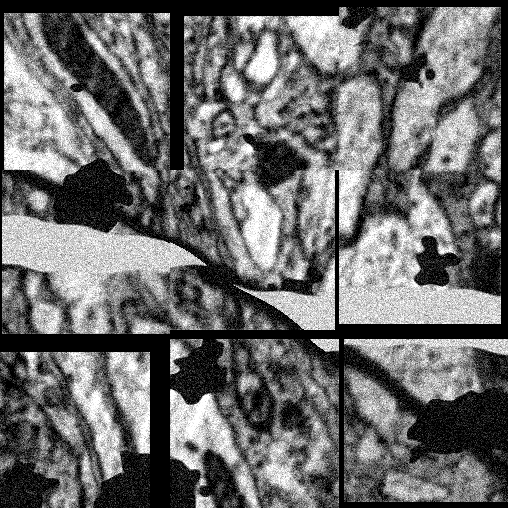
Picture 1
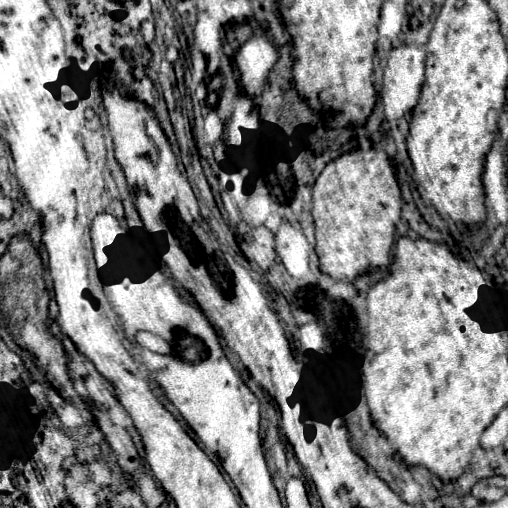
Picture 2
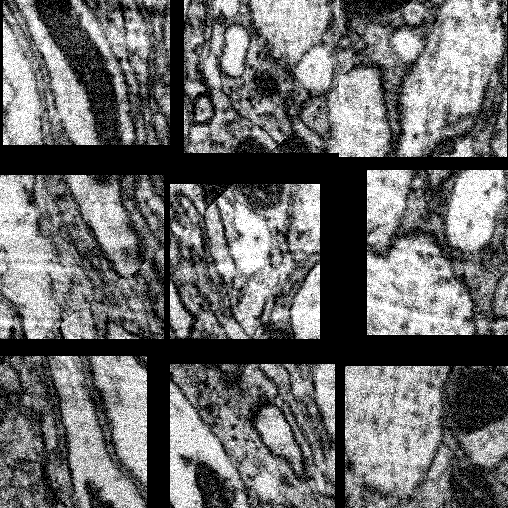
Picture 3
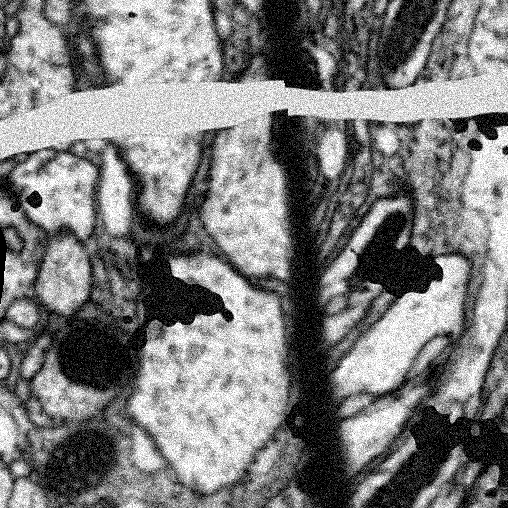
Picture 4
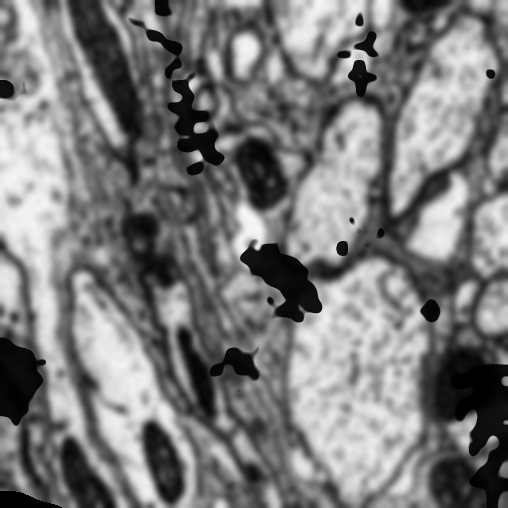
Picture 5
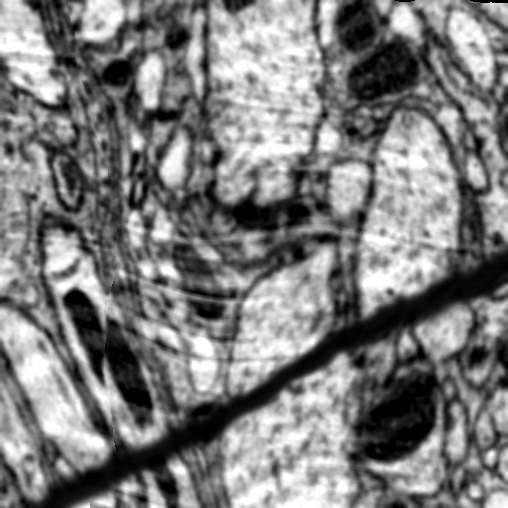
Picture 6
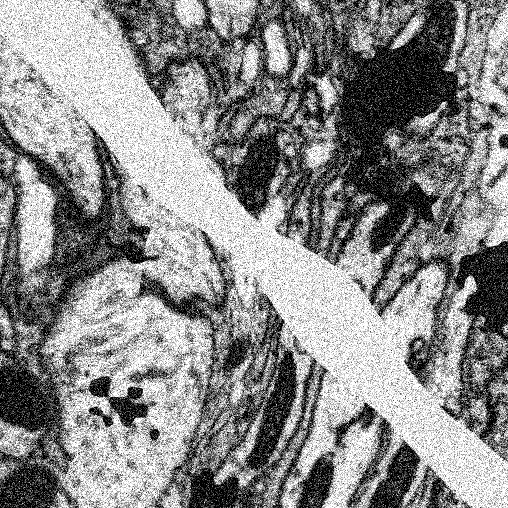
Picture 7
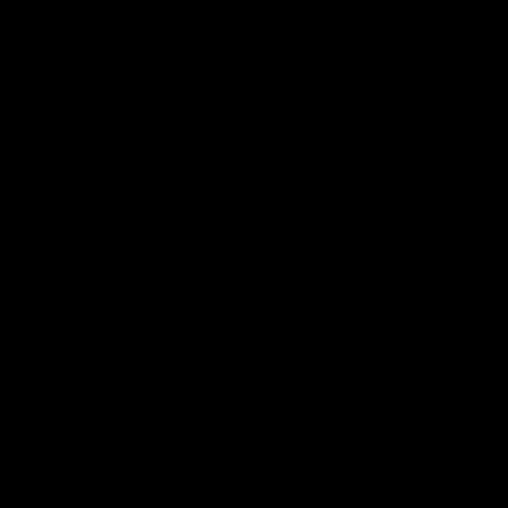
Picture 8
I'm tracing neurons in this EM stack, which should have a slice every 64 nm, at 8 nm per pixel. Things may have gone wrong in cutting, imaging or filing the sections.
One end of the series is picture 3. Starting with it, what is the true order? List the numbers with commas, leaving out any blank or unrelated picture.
3, 1, 5, 7, 4, 6, 2

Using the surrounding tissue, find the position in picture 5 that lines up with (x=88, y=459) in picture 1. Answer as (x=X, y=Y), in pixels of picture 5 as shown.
(x=38, y=405)

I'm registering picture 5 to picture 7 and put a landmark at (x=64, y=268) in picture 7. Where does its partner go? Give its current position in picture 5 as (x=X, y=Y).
(x=413, y=263)

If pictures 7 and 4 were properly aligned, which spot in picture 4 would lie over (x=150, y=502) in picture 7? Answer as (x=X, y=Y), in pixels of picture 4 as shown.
(x=242, y=446)

